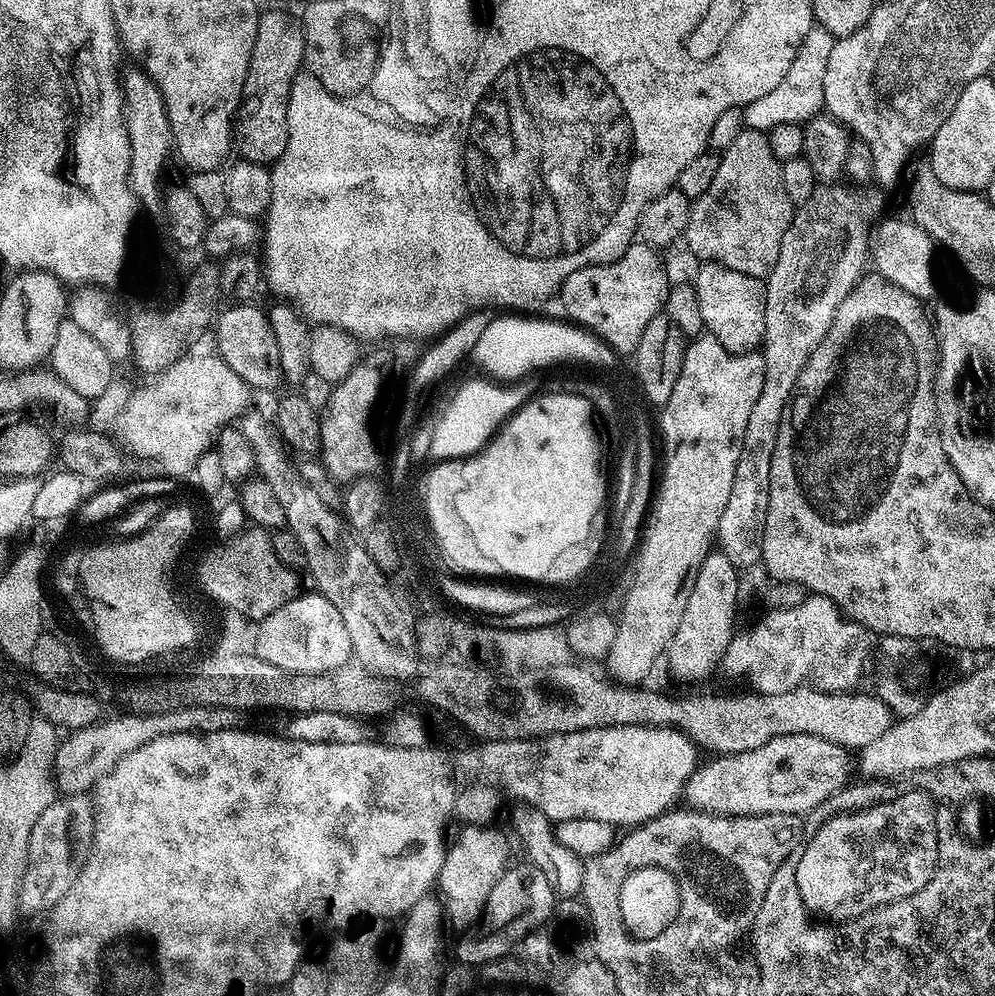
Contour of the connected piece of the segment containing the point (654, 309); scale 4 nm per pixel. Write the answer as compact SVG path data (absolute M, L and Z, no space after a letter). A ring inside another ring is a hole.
M633 242L622 254L622 258L618 258L614 262L591 264L582 270L574 270L574 274L570 274L564 279L564 284L558 293L558 300L564 303L565 314L563 315L569 321L575 322L594 335L604 332L605 338L612 340L615 348L632 348L632 344L636 344L636 341L642 342L642 334L646 330L646 326L650 326L652 319L664 312L669 289L670 281L661 253L650 247L649 244Z

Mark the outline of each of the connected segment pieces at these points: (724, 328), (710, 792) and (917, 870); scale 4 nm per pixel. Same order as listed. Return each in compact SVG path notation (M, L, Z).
M701 263L694 279L694 287L707 335L718 338L718 342L722 342L722 346L731 352L757 351L764 343L766 330L764 286L765 281L759 276L738 274L738 270L730 270L725 264Z
M790 734L782 738L770 738L766 746L758 746L758 750L730 752L717 755L716 760L704 763L692 775L686 789L686 800L691 807L703 812L715 812L723 816L761 816L762 814L794 814L800 816L808 813L820 802L826 800L836 791L840 791L849 783L848 778L849 749L838 746L834 742L826 742L826 738L818 738L810 734Z
M921 790L904 792L881 804L872 802L867 808L838 814L821 826L820 830L801 849L795 874L799 896L811 915L828 922L845 922L875 912L885 904L893 904L910 894L918 894L930 882L938 862L938 830L936 829L937 801Z

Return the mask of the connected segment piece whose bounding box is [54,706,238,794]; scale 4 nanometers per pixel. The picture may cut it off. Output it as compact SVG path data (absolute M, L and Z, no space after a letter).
M186 706L178 710L169 712L144 712L140 716L136 714L110 715L100 723L78 729L71 734L65 735L56 746L56 767L54 769L54 779L57 789L64 794L87 793L90 788L101 783L112 769L118 766L126 754L138 750L138 746L146 746L146 742L154 742L154 738L170 738L170 734L194 734L195 736L205 736L206 734L218 734L222 730L236 728L238 713L235 708L226 706Z

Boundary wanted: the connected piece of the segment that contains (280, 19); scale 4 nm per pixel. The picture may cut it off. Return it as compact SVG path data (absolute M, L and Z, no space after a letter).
M261 11L250 66L244 79L240 109L234 121L234 148L243 159L271 166L286 150L286 110L290 86L304 63L304 26L288 12Z

